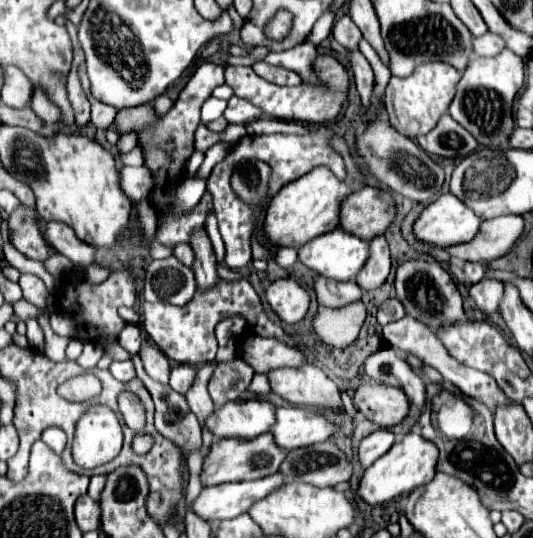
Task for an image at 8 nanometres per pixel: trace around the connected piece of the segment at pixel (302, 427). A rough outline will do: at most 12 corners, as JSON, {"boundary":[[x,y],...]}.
{"boundary":[[277,408],[269,430],[283,450],[323,442],[335,424],[321,410]]}

